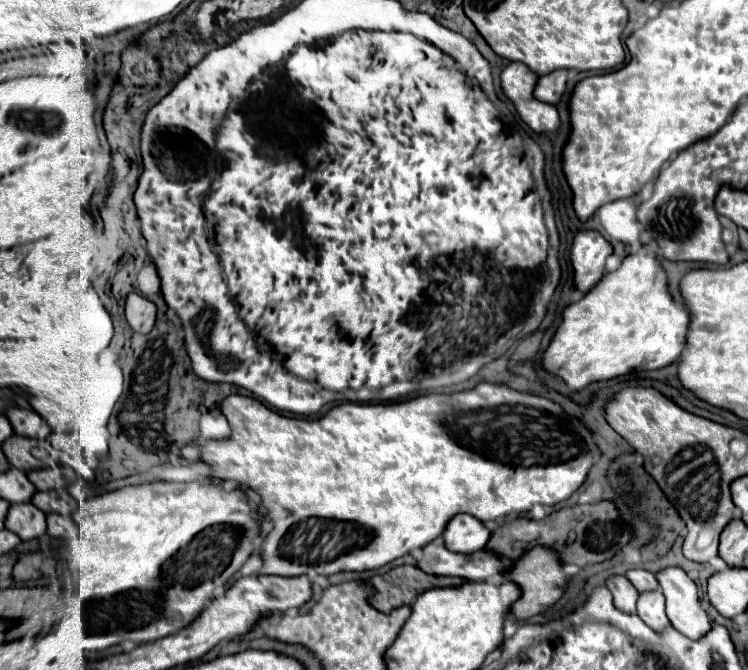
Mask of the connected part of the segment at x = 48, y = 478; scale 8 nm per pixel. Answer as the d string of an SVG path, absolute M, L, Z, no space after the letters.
M59 466L41 468L41 470L31 470L31 472L27 474L27 478L31 480L31 484L35 484L37 490L55 490L55 488L67 486L67 480L65 480L63 470L61 470Z

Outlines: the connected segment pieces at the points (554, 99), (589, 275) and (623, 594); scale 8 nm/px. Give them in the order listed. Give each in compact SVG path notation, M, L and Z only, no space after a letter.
M555 70L539 78L535 88L535 98L547 104L557 104L567 88L567 70Z
M581 230L571 246L571 262L575 268L575 286L581 292L589 292L605 270L605 260L613 252L609 240L597 230Z
M611 576L607 580L607 588L611 590L613 602L619 610L623 610L625 614L635 614L637 612L639 592L625 576Z

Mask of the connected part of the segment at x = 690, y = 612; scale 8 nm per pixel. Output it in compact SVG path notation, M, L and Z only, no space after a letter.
M665 568L655 576L667 598L667 616L673 628L691 640L703 638L711 630L711 620L699 604L695 582L681 568Z

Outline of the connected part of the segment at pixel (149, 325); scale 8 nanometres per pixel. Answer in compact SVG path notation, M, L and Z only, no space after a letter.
M133 292L127 298L125 316L127 316L127 322L131 324L131 328L135 332L149 334L155 328L155 322L157 322L157 306L151 300L143 298L141 294Z

